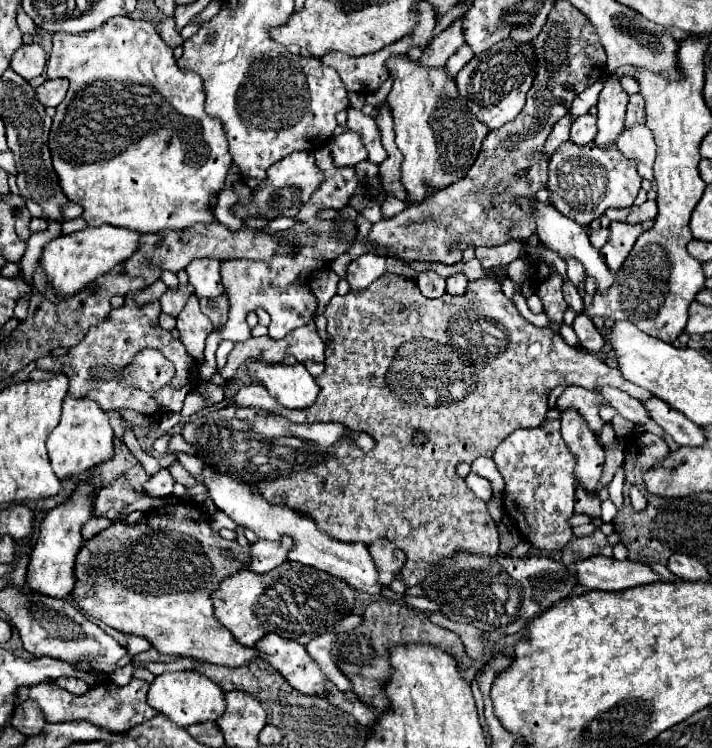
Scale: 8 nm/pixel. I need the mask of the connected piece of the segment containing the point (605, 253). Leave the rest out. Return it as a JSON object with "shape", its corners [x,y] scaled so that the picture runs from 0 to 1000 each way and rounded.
{"shape":[[[858,297],[855,302],[855,321],[844,332],[844,342],[858,364],[867,364],[878,345],[883,342],[895,316],[903,310],[897,299],[878,299],[878,297]]]}

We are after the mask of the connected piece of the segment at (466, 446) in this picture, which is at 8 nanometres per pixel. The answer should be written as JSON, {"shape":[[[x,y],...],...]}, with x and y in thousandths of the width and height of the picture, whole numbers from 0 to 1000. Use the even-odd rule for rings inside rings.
{"shape":[[[541,364],[538,369],[532,369],[521,382],[515,382],[513,388],[504,388],[504,390],[490,390],[485,396],[476,396],[471,393],[459,412],[456,412],[456,425],[459,425],[459,449],[462,449],[462,457],[456,463],[456,495],[451,503],[445,503],[448,508],[448,516],[451,516],[451,524],[448,524],[448,532],[445,537],[437,543],[437,545],[428,545],[428,548],[406,548],[406,545],[397,545],[392,540],[386,540],[386,535],[381,535],[381,529],[375,529],[375,521],[367,516],[367,513],[347,513],[347,516],[338,516],[330,527],[327,527],[327,540],[330,543],[358,543],[358,545],[369,545],[375,551],[383,551],[383,553],[392,553],[392,556],[400,556],[406,559],[409,564],[479,564],[482,570],[493,572],[493,575],[507,575],[507,578],[515,578],[521,583],[527,583],[529,588],[529,596],[524,604],[515,604],[510,607],[501,596],[496,596],[493,591],[476,591],[469,594],[459,602],[459,615],[456,620],[445,620],[445,623],[437,623],[431,626],[428,631],[414,631],[407,634],[403,639],[389,639],[389,642],[381,642],[381,644],[364,644],[361,650],[367,652],[369,663],[375,663],[375,671],[381,674],[397,674],[397,676],[406,676],[406,679],[417,679],[423,682],[431,693],[437,693],[451,709],[465,709],[471,714],[465,714],[468,719],[473,719],[476,725],[510,725],[510,727],[521,727],[538,717],[544,717],[549,725],[558,727],[558,733],[563,733],[569,741],[572,741],[572,757],[566,759],[563,765],[563,775],[572,778],[572,786],[574,783],[583,783],[588,781],[588,775],[594,775],[594,770],[600,767],[600,759],[605,759],[605,754],[617,754],[617,749],[625,749],[628,743],[639,743],[639,738],[667,738],[673,743],[695,743],[701,738],[701,717],[698,717],[698,701],[692,698],[692,693],[687,690],[684,679],[681,679],[681,671],[676,666],[670,666],[662,652],[656,650],[653,639],[647,639],[642,631],[639,631],[639,623],[645,618],[664,618],[667,612],[673,610],[692,610],[692,602],[698,599],[701,591],[706,591],[706,586],[712,586],[721,575],[726,572],[754,572],[763,559],[765,559],[765,551],[768,551],[768,529],[771,524],[785,516],[785,513],[794,513],[794,516],[816,516],[816,519],[824,519],[824,521],[838,521],[844,516],[861,516],[861,519],[869,519],[875,524],[881,524],[883,529],[889,532],[897,532],[897,535],[912,535],[917,532],[914,524],[909,524],[906,519],[897,519],[892,513],[886,513],[883,508],[875,508],[875,500],[869,497],[869,492],[855,492],[838,473],[830,473],[819,465],[802,465],[794,460],[794,455],[788,452],[788,447],[782,441],[774,441],[774,439],[754,439],[749,436],[746,430],[740,430],[729,417],[726,412],[721,409],[718,401],[712,401],[712,396],[704,390],[704,382],[695,372],[673,372],[667,377],[659,377],[656,382],[656,390],[650,396],[631,396],[631,393],[622,393],[619,398],[611,398],[611,401],[603,401],[597,398],[586,380],[577,377],[577,374],[569,374],[558,366],[549,366],[549,364]],[[583,575],[594,575],[600,580],[600,594],[594,596],[583,596],[577,591],[577,580]]]}

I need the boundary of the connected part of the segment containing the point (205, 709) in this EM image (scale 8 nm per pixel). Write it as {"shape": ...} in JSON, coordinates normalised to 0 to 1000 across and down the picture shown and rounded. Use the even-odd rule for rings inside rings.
{"shape":[[[257,896],[257,898],[229,898],[212,912],[212,920],[206,925],[206,939],[226,955],[237,957],[249,971],[265,971],[274,965],[299,965],[313,955],[316,941],[316,925],[313,920],[299,912],[296,906],[274,898],[274,896]]]}

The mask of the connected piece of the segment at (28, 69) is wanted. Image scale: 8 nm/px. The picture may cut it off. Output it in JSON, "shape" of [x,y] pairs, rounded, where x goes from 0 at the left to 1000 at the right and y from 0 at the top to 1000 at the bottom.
{"shape":[[[32,59],[27,70],[18,72],[15,91],[35,107],[52,104],[60,99],[66,83],[66,72],[55,59]]]}

